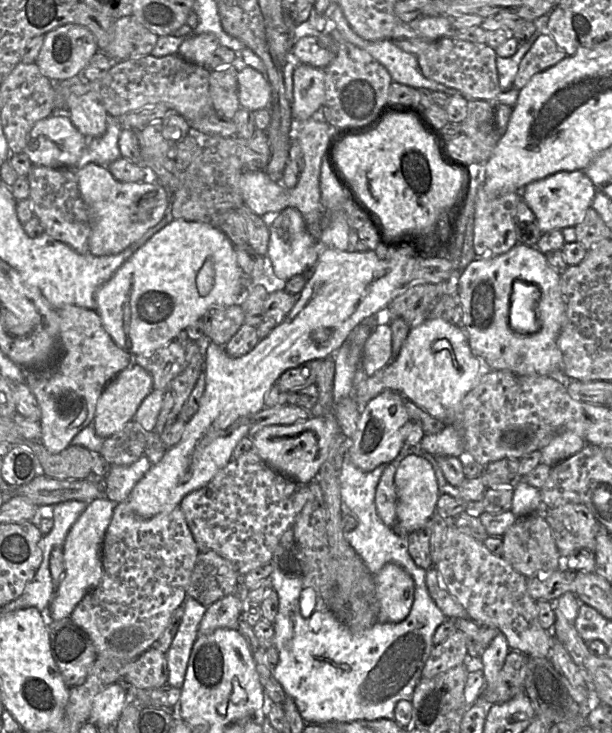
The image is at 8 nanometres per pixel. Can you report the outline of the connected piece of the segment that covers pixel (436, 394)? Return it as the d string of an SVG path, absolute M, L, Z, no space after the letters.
M428 318L421 325L411 328L398 357L374 375L357 384L356 388L353 386L350 396L360 407L364 407L381 392L396 391L424 409L432 417L439 421L448 421L454 416L454 407L478 384L484 372L485 363L473 353L464 328L443 319Z

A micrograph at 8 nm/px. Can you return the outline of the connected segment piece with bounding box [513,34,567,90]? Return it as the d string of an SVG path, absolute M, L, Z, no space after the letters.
M539 35L519 63L513 87L520 90L535 74L556 65L566 56L550 35Z

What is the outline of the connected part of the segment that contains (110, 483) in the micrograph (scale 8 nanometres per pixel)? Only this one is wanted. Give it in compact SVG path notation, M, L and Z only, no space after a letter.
M145 455L129 466L112 466L104 478L104 497L114 503L126 502L134 486L151 466Z

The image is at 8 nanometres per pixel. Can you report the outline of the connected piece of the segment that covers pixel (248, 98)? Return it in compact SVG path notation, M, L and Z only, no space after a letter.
M251 67L238 72L238 94L240 106L251 111L267 109L271 103L271 85L262 73Z

